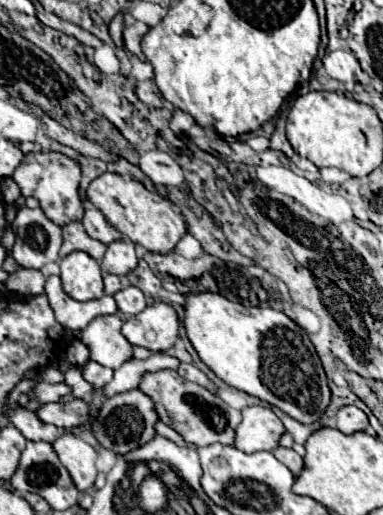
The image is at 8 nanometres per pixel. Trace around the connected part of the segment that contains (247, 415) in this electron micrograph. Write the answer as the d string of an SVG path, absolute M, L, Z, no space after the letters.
M252 405L242 409L242 423L236 427L234 447L244 453L272 451L278 447L278 439L284 433L282 421L270 407Z

